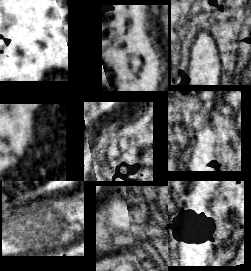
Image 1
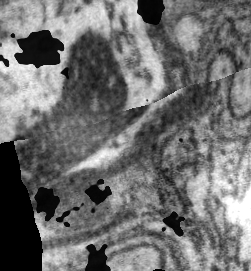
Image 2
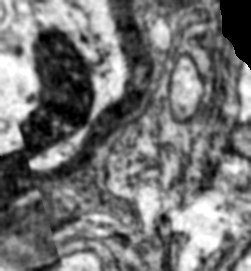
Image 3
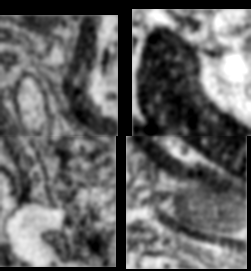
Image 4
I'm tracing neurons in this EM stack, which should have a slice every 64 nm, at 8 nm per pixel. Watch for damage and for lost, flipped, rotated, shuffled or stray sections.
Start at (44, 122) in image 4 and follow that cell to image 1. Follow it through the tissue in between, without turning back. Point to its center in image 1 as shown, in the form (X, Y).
(204, 76)

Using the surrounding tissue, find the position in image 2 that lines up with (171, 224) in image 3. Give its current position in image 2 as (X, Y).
(224, 214)

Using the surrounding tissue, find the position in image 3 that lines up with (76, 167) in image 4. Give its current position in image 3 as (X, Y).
(148, 169)

